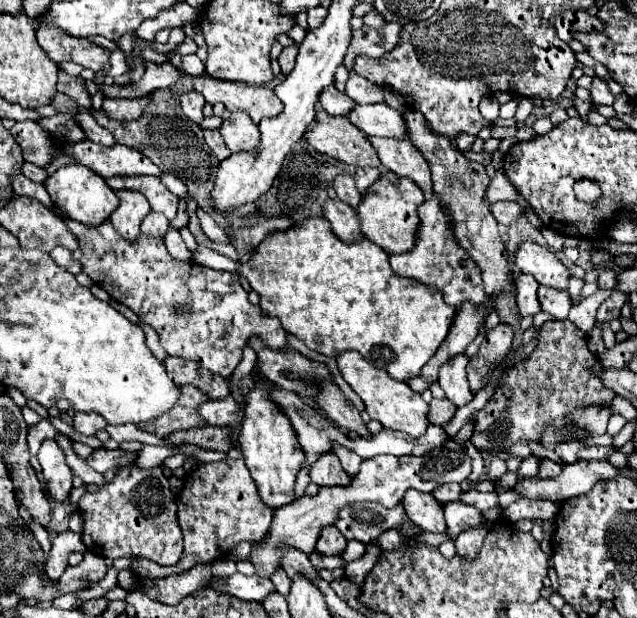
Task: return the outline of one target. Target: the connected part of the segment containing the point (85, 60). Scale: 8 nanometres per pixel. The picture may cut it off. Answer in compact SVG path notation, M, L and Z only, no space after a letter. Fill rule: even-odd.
M39 26L37 42L55 64L71 60L93 72L99 72L109 64L107 48L93 44L89 38L71 38L71 34L63 34L63 30L55 30L53 26Z

